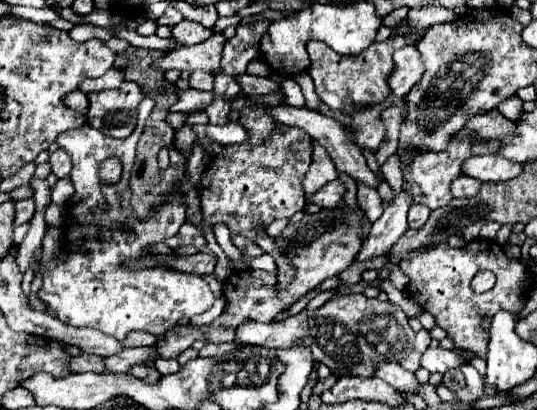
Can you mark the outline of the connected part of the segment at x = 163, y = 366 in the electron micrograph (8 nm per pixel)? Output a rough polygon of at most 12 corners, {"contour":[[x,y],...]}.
{"contour":[[155,360],[161,374],[175,374],[181,366],[177,360]]}

